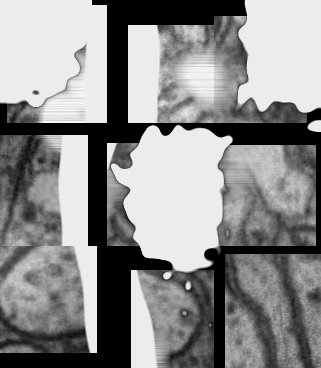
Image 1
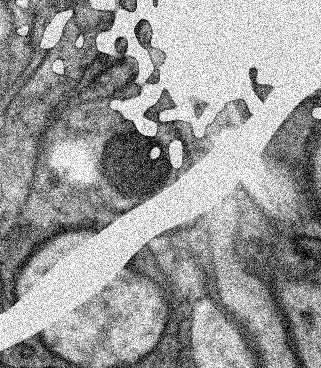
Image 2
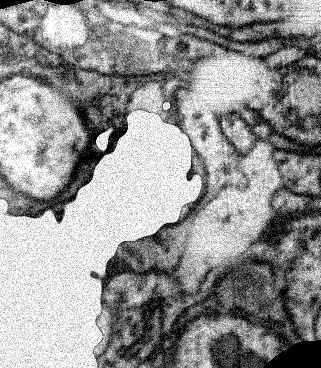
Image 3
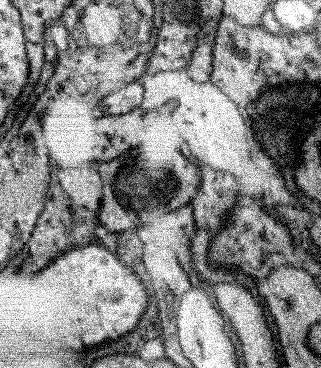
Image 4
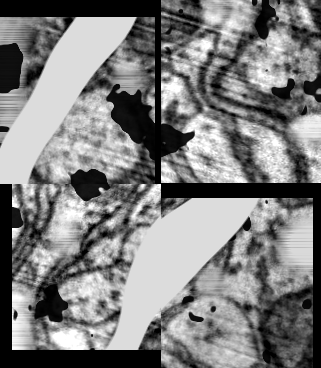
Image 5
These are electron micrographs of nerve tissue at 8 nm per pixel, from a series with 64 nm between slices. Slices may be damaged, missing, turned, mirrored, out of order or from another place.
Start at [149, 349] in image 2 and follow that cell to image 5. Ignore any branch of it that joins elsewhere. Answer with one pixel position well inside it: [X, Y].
[90, 135]

